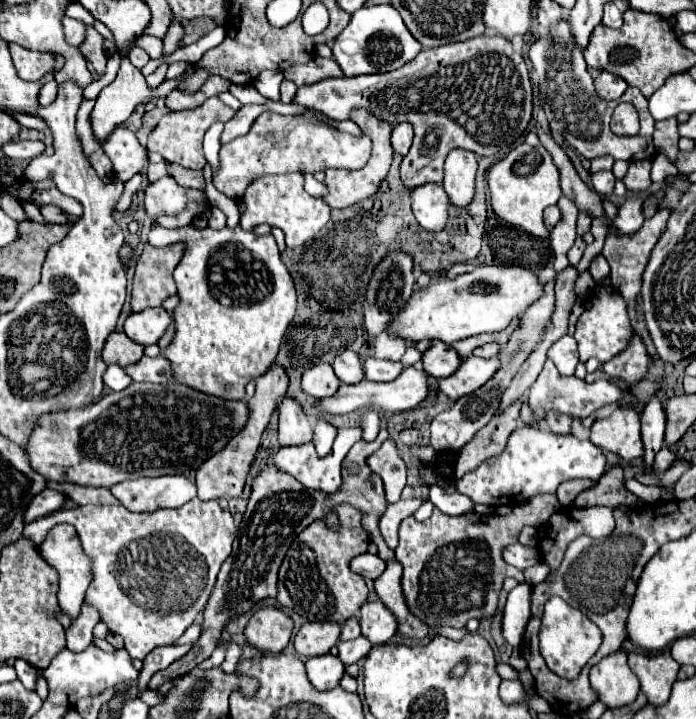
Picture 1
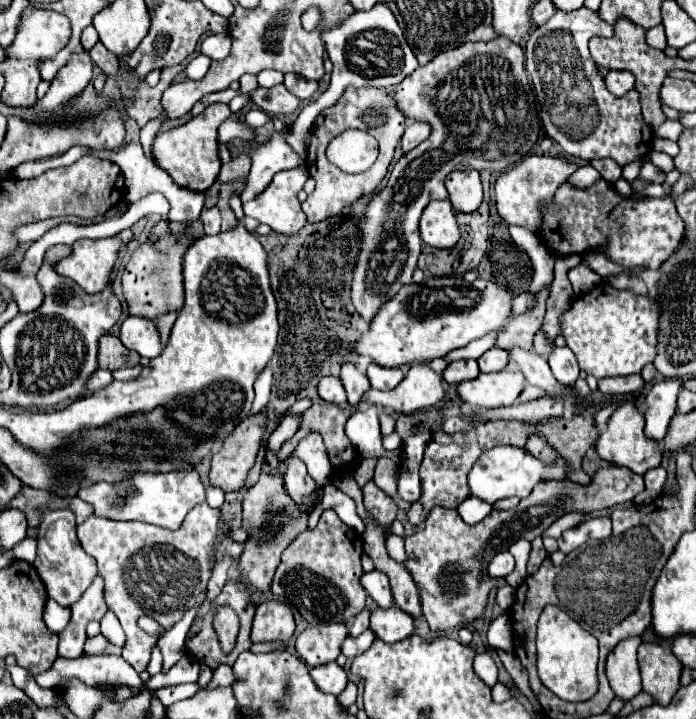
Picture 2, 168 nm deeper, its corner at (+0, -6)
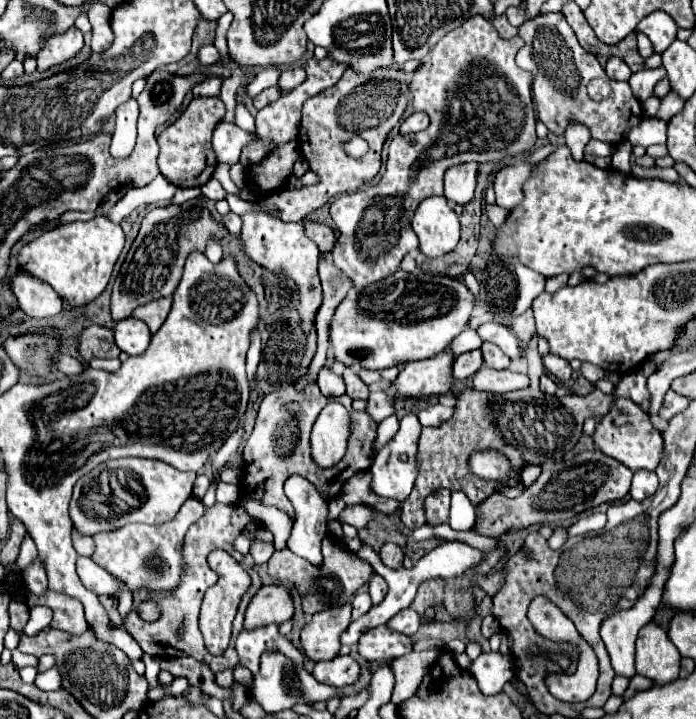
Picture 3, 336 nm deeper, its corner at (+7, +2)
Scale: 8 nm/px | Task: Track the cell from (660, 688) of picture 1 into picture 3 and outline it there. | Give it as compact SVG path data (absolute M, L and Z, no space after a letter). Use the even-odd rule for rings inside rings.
M647 624L639 630L635 664L637 674L651 678L657 686L665 686L679 676L679 652L667 632L657 624Z

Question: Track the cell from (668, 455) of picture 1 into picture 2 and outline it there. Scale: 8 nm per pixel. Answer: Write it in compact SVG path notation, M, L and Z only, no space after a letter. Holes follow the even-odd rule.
M658 466L654 470L648 470L644 474L644 484L646 484L646 488L644 488L644 492L640 492L634 498L634 504L640 504L640 506L650 504L652 500L656 500L662 494L664 484L666 484L666 468L664 466Z

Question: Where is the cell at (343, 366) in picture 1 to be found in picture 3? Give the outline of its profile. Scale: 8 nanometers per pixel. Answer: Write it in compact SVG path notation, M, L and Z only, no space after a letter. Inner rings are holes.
M345 368L343 380L345 380L345 386L347 386L347 396L351 396L353 400L355 400L355 398L367 400L367 396L369 396L369 386L367 386L351 368Z

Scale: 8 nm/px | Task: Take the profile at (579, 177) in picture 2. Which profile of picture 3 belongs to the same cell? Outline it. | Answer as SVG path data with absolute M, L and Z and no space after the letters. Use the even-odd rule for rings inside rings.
M571 124L565 132L565 140L567 140L567 146L573 154L575 160L583 160L583 146L589 142L589 130L581 124Z

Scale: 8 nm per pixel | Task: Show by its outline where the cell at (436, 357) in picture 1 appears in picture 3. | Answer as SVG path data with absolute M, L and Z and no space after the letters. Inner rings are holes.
M471 350L471 352L465 352L461 356L457 356L453 360L453 378L457 380L463 380L463 378L469 378L473 376L479 368L483 366L483 356L479 350Z

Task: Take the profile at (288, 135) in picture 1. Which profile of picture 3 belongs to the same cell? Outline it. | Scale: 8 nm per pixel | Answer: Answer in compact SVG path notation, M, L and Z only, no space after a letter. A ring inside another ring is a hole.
M353 136L351 140L343 142L343 150L345 150L349 156L353 156L353 158L361 158L361 156L365 156L365 152L369 150L369 146L367 146L367 142L365 142L361 136Z

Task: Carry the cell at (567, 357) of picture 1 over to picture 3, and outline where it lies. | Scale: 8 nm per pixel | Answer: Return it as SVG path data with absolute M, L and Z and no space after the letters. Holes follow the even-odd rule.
M549 352L549 354L543 356L543 364L545 364L545 368L547 368L549 374L553 374L555 378L559 378L559 380L563 380L563 382L567 382L567 380L571 378L571 372L573 372L573 370L571 370L569 362L567 362L565 358L561 358L561 356Z

